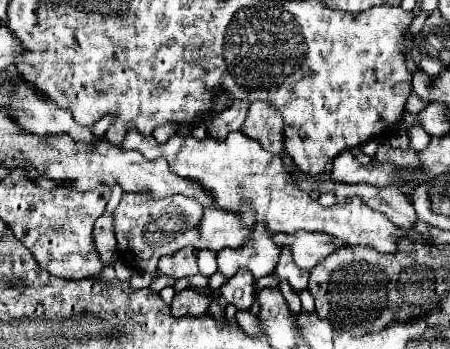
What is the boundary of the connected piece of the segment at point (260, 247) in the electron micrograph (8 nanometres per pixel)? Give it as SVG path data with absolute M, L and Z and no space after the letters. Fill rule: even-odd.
M255 225L255 245L243 245L243 249L225 247L217 253L217 269L227 279L240 268L250 268L256 280L269 275L275 269L281 247L273 243L271 233L263 225Z

